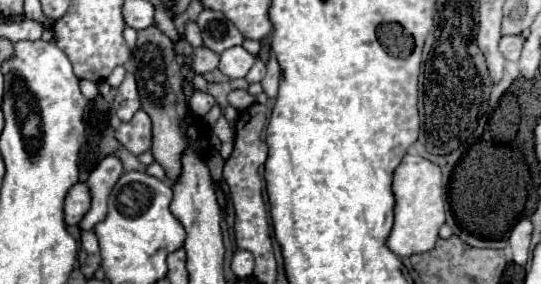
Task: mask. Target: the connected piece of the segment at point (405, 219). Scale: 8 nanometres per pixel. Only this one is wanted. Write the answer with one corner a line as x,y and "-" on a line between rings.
408,153
394,171
392,191
396,197
396,207
394,207
394,227
388,237
388,247
398,257
410,257
414,253
430,251
438,239
438,229
444,223
442,169
420,155

